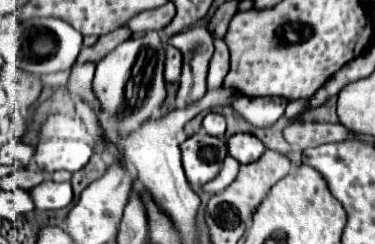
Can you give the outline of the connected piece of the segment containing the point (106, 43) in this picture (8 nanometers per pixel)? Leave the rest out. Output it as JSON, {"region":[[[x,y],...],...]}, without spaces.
{"region":[[[120,27],[120,29],[116,29],[116,31],[108,33],[108,35],[102,35],[92,47],[84,47],[84,49],[80,51],[80,57],[78,57],[76,61],[78,61],[78,63],[86,63],[86,61],[96,63],[96,61],[100,61],[104,55],[108,55],[112,49],[116,49],[122,41],[126,41],[128,37],[130,37],[130,31],[128,31],[126,27]]]}

